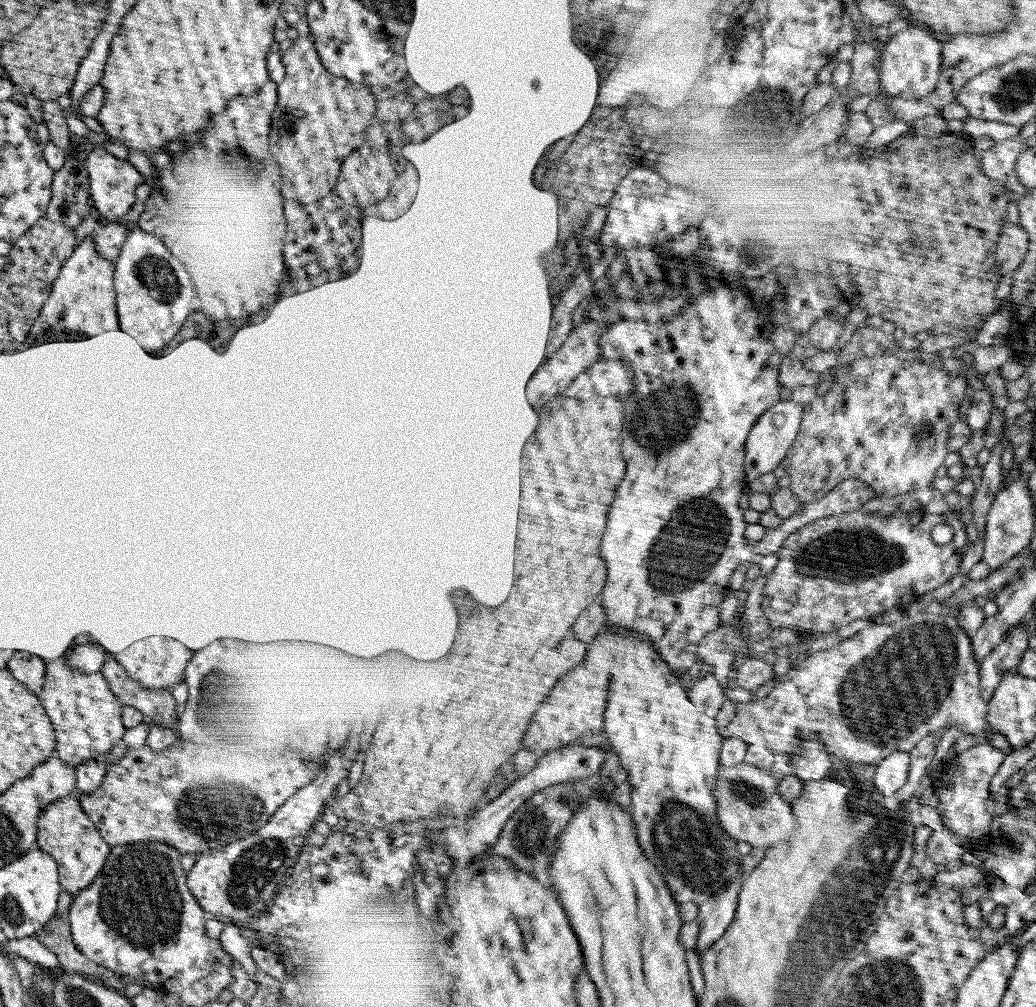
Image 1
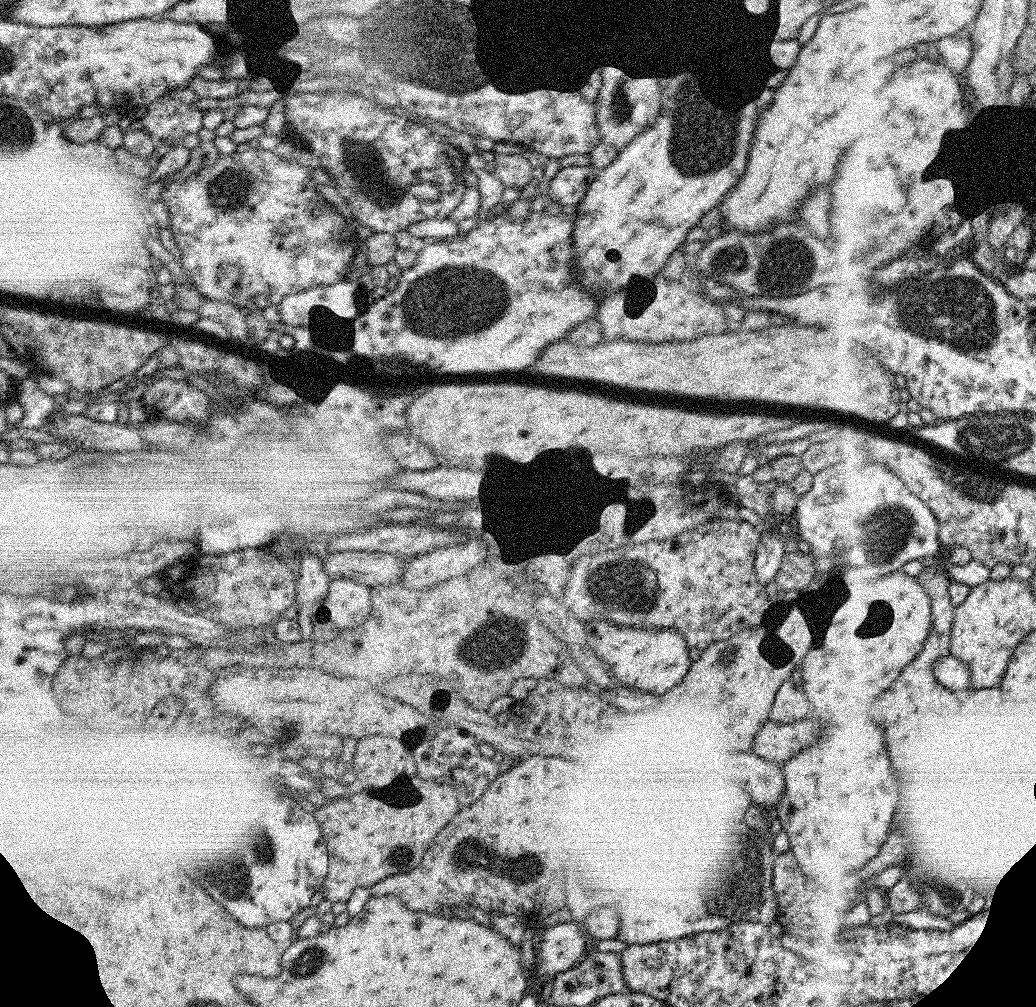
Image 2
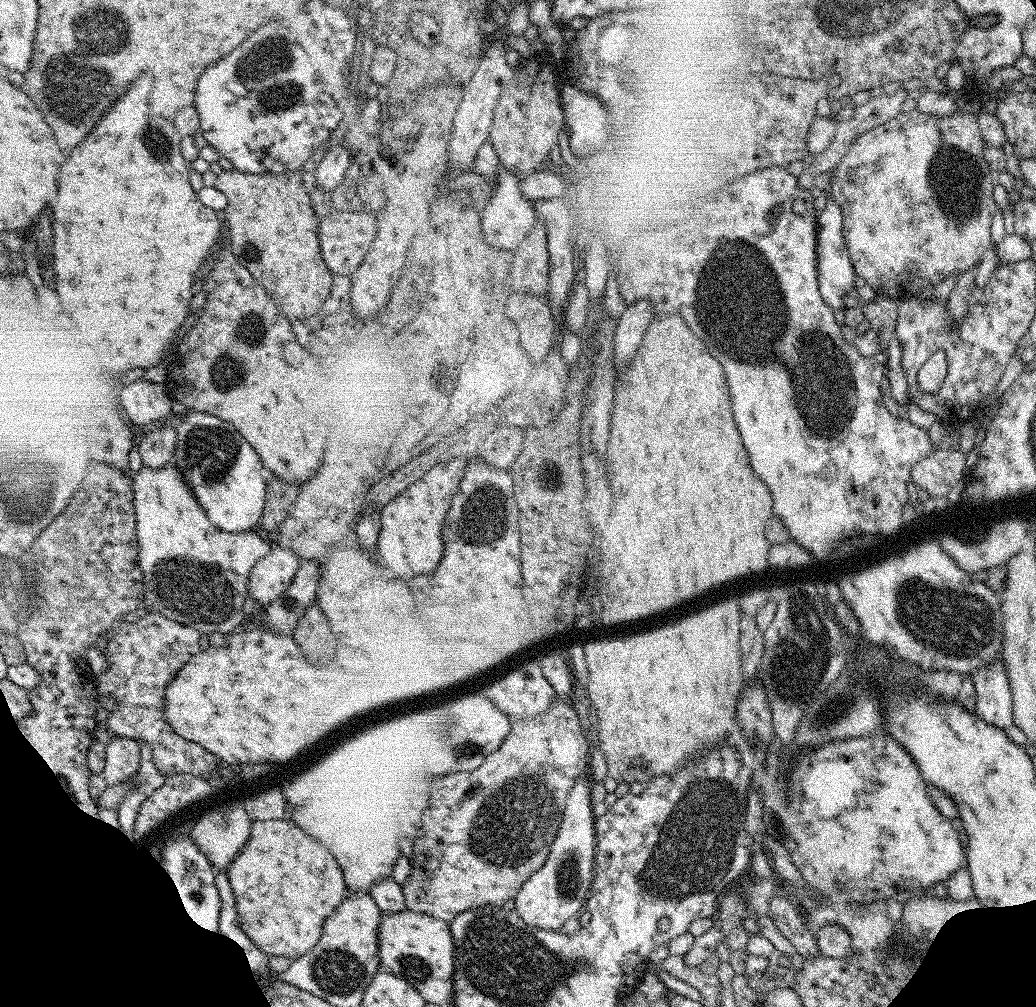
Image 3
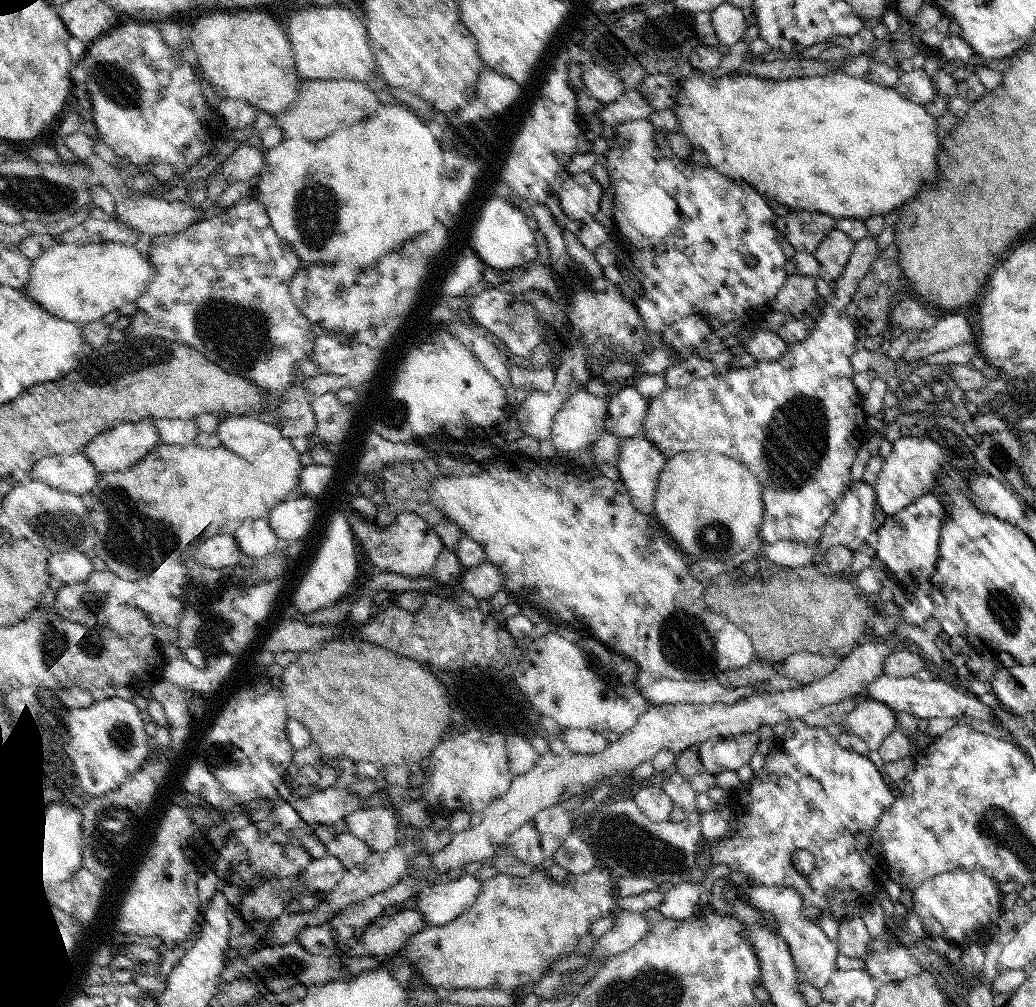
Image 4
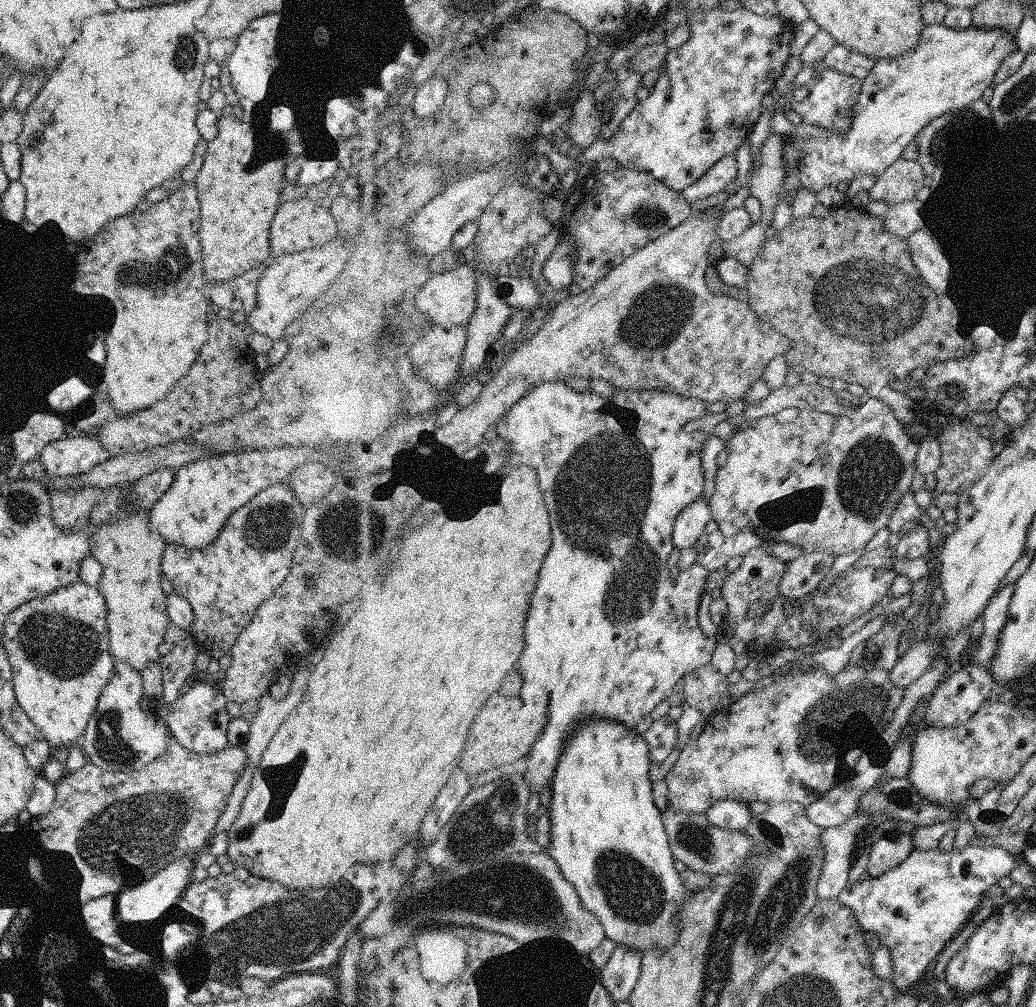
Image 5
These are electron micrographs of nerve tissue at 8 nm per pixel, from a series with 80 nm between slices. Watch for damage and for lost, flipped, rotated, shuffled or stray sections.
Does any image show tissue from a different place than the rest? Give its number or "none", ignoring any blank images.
4

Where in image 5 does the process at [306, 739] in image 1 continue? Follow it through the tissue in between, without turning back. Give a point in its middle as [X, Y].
[198, 720]

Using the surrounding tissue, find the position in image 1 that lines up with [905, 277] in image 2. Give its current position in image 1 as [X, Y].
[430, 901]

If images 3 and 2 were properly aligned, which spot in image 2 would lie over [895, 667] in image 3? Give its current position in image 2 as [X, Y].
[762, 157]

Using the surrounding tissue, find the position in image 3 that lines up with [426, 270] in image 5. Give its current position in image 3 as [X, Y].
[477, 209]

